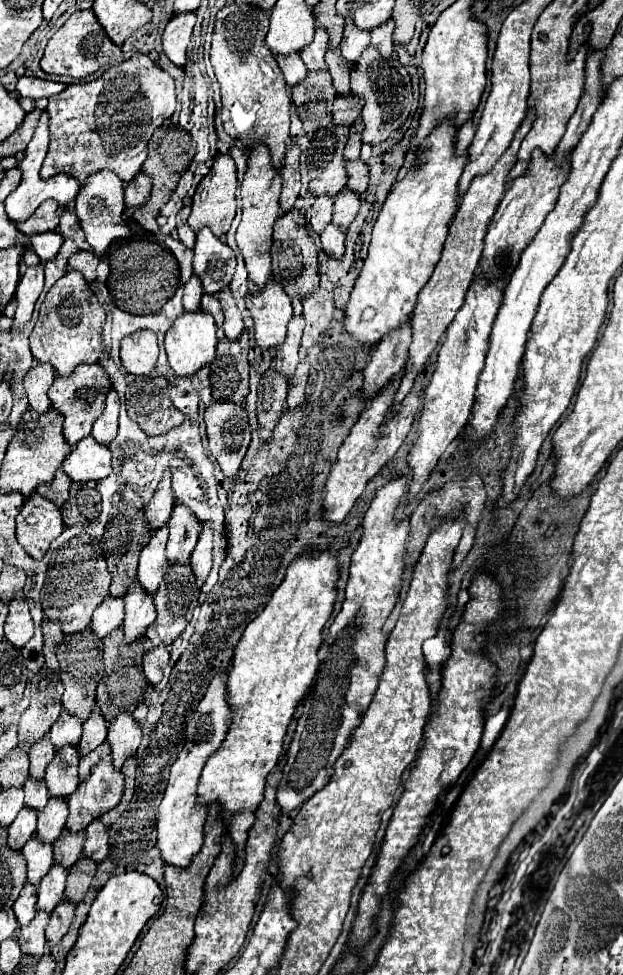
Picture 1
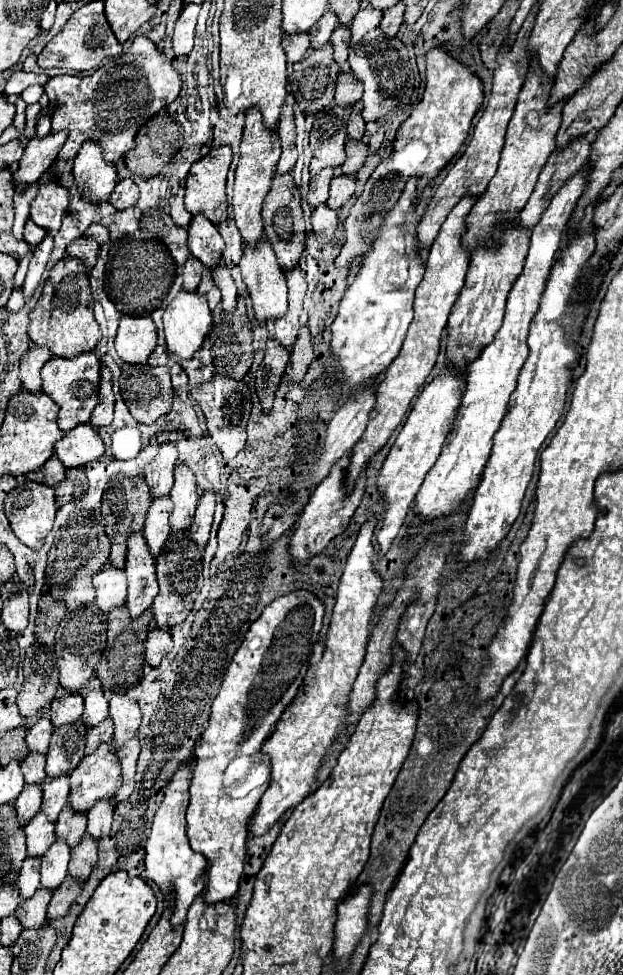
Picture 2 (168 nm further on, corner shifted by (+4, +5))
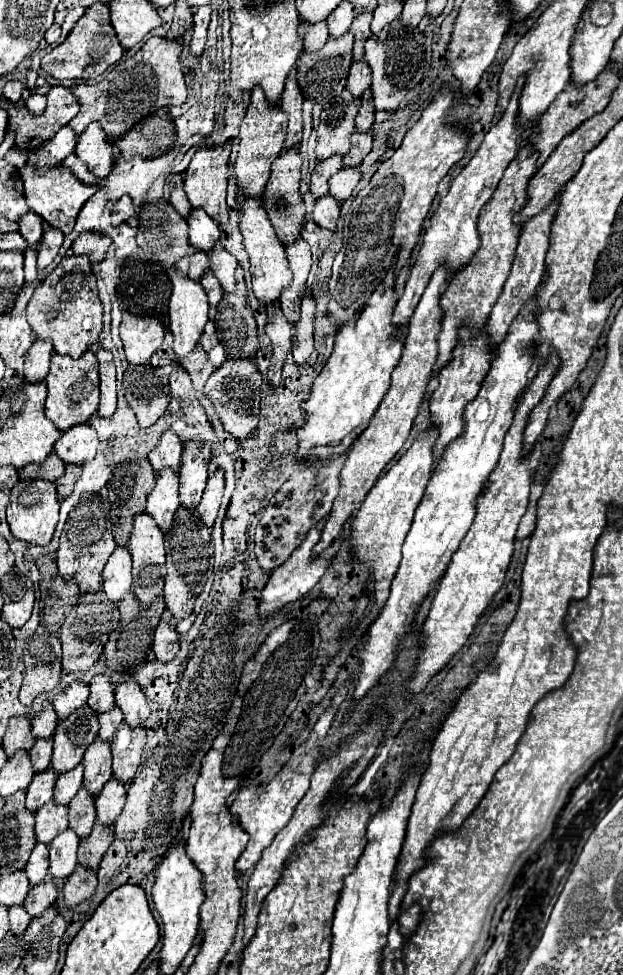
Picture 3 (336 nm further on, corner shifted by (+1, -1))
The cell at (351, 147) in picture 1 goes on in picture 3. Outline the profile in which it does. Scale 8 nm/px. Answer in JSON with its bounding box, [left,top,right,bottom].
[355,90,375,132]

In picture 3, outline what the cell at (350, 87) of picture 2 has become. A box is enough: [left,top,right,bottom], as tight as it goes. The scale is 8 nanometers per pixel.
[347,60,371,96]

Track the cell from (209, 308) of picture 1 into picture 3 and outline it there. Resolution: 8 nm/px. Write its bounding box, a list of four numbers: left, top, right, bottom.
[201,272,223,308]

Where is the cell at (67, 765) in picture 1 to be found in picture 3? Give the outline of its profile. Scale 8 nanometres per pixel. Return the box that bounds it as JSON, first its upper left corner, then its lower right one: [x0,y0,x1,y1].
[51,706,97,774]

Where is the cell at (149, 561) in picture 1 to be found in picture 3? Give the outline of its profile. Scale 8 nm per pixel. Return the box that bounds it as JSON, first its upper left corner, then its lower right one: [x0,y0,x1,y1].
[147,470,179,532]

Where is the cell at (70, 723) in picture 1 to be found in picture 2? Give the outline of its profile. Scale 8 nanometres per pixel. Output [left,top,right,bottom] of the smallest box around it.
[50,692,84,726]

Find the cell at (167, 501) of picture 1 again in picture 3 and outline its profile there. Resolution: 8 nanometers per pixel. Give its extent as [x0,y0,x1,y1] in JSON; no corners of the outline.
[149,432,183,472]

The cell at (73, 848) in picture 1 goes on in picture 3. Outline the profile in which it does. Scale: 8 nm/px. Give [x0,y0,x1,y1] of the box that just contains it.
[69,788,95,838]

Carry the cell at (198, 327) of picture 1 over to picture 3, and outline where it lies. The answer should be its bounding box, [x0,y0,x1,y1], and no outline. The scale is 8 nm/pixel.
[167,268,209,358]

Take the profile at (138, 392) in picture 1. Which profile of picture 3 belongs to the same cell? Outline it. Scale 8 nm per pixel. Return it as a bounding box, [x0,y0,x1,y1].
[123,366,171,428]

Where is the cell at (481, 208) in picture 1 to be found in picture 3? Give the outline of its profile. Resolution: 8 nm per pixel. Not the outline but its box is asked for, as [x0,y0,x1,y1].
[313,266,449,554]

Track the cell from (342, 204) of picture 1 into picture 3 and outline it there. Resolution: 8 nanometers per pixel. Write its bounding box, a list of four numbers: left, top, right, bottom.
[329,168,361,204]

